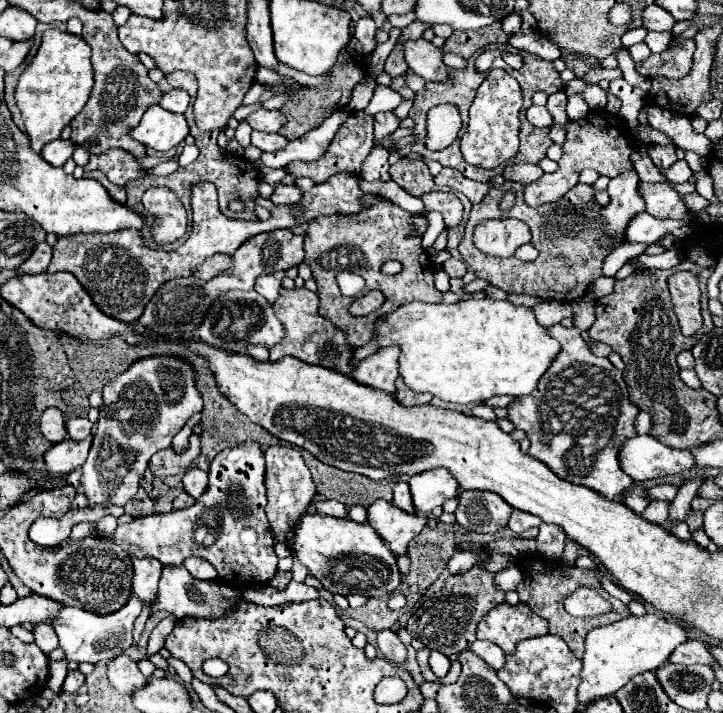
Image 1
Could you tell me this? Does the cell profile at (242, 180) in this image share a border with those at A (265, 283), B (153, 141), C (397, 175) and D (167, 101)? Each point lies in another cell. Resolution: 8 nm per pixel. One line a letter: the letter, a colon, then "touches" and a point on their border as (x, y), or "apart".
A: apart
B: touches (186, 122)
C: apart
D: touches (188, 94)

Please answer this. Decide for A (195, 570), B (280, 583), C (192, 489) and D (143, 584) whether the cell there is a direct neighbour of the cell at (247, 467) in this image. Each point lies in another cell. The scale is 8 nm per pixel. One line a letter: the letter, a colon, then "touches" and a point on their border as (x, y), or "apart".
A: touches (205, 560)
B: touches (271, 577)
C: touches (207, 486)
D: touches (149, 558)

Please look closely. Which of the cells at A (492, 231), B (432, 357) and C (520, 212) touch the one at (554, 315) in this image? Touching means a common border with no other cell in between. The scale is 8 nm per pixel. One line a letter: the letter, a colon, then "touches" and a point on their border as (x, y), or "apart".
A: apart
B: touches (536, 319)
C: touches (557, 300)

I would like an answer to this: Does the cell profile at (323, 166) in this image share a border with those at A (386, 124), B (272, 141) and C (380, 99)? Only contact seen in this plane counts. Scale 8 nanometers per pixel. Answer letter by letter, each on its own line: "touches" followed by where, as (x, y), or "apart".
A: touches (373, 128)
B: apart
C: touches (367, 114)

